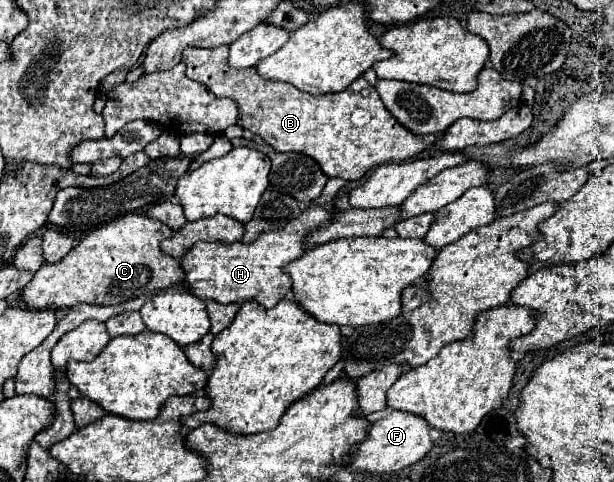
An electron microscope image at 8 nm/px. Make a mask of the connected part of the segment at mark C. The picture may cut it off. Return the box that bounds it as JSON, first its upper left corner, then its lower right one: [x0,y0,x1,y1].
[21,215,183,309]

